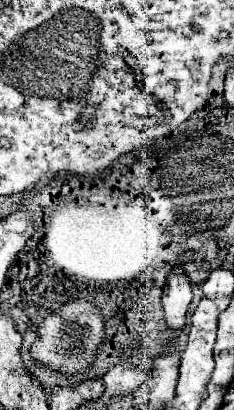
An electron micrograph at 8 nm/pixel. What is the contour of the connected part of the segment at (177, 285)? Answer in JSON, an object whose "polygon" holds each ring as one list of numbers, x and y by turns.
{"polygon":[[173,267,167,275,167,283,163,287,163,299,161,299,165,321,173,331,183,329,185,313,187,313,191,299,193,299,193,293,191,293,187,275,179,271,179,267]]}

